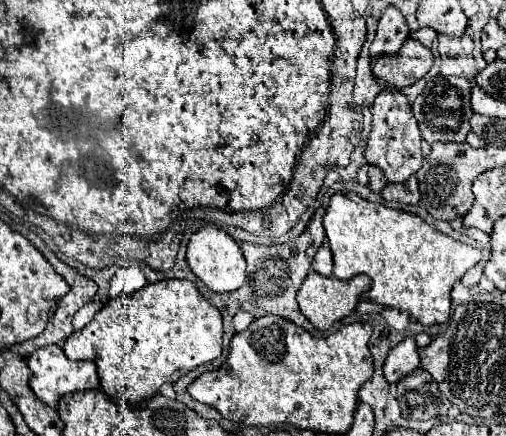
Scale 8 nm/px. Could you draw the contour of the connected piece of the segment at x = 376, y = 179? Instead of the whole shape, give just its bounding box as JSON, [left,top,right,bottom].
[368,166,386,192]

